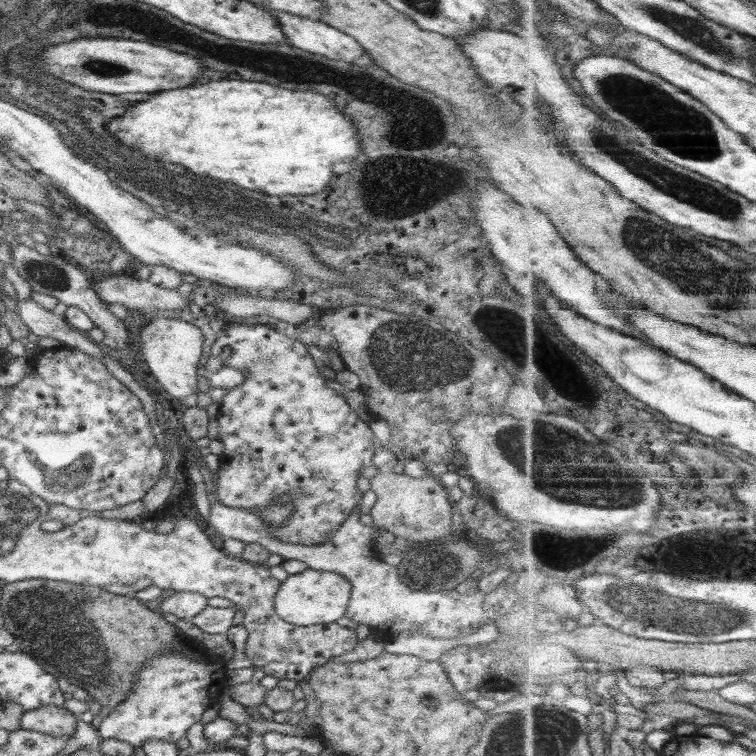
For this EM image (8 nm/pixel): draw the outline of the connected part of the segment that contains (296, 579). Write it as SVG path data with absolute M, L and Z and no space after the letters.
M308 567L300 574L288 575L281 582L275 596L274 609L285 622L296 626L328 624L345 616L351 591L352 583L346 577Z

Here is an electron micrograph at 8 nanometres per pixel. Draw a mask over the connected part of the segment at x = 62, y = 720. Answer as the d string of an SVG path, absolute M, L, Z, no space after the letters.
M44 705L25 710L20 721L22 729L50 736L72 736L77 728L77 717L63 706Z

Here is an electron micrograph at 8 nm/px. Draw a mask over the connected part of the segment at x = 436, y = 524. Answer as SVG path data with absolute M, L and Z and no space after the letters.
M393 471L382 472L375 475L370 480L371 490L376 493L377 500L369 512L372 521L378 526L386 527L392 531L399 540L406 539L414 542L447 540L454 530L452 525L452 512L455 509L453 502L448 497L448 488L442 485L439 478L424 477L412 478L406 473L396 473Z

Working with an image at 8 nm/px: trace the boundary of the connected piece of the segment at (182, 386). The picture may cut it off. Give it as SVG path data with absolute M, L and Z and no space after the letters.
M158 313L147 315L150 322L140 328L140 346L142 356L150 376L174 398L182 400L192 393L197 393L198 362L202 358L204 335L200 328L182 320L162 317Z

